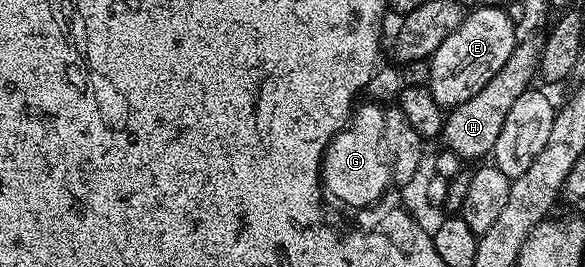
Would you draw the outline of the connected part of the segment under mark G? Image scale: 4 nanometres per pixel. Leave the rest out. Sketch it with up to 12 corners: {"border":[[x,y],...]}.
{"border":[[352,111],[323,154],[324,189],[351,208],[378,203],[395,173],[387,116]]}

